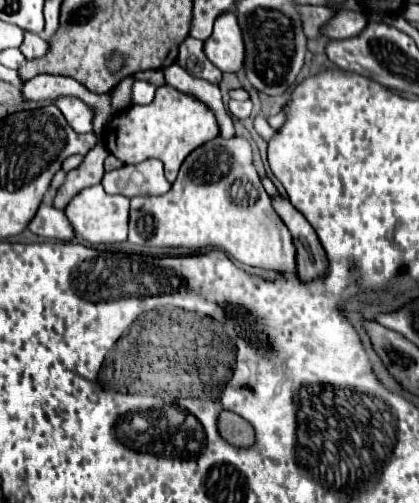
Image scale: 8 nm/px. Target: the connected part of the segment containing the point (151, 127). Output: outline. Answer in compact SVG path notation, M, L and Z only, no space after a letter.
M171 85L159 87L153 103L131 105L127 111L119 111L111 119L111 125L107 125L103 131L105 147L123 163L135 165L145 159L163 161L165 177L169 183L175 181L185 157L205 141L211 141L215 137L219 137L219 125L213 117L213 111L205 109L201 101L187 97L187 93L181 93Z

